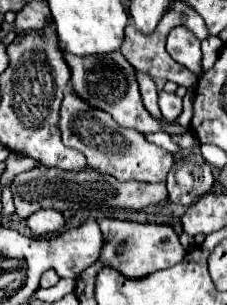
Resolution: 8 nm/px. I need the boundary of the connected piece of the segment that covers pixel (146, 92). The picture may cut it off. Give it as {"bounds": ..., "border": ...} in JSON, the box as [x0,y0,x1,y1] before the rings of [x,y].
{"bounds":[136,73,160,117],"border":[[[136,73],[136,81],[140,85],[140,95],[142,95],[142,101],[146,105],[146,109],[150,109],[150,113],[154,117],[160,117],[160,107],[158,107],[158,89],[156,89],[156,83],[150,75],[146,73]]]}

